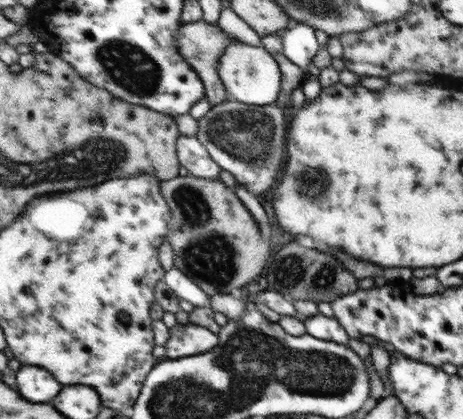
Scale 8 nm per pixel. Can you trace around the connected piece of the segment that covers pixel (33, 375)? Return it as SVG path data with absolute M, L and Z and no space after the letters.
M28 365L18 373L18 387L24 397L36 403L50 403L64 389L64 385L54 377L54 373L36 365Z

